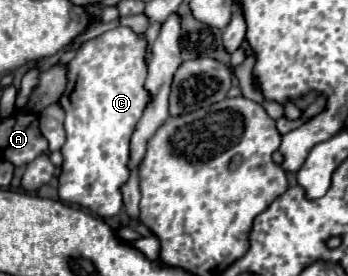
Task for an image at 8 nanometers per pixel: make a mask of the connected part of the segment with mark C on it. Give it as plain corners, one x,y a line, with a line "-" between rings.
117,26
93,40
87,40
75,54
75,58
65,66
67,68
67,88
59,98
59,104
65,112
65,130
67,142
61,148
65,158
59,176
59,198
67,204
77,204
87,208
99,218
111,218
123,208
121,186
129,180
129,158
131,158
131,136
137,122
143,116
145,106
151,100
151,94
145,90
147,76
147,40
145,34
135,34
127,26

